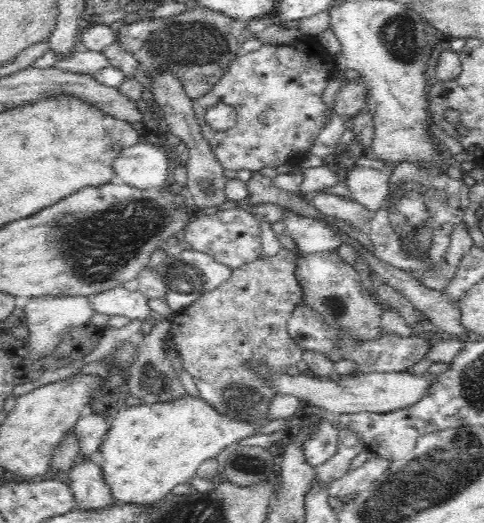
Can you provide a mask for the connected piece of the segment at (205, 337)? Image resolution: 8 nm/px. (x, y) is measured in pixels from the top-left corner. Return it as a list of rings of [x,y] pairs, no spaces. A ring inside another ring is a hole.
[[[281,249],[275,256],[259,256],[249,264],[232,269],[231,280],[219,288],[208,292],[191,306],[177,311],[170,320],[171,329],[168,338],[175,348],[175,355],[181,358],[183,374],[193,377],[199,389],[199,395],[215,405],[221,413],[246,417],[247,420],[260,420],[267,413],[268,405],[276,396],[271,388],[259,379],[253,378],[252,372],[244,371],[241,362],[248,357],[263,358],[271,362],[275,369],[286,369],[302,363],[302,347],[299,347],[289,333],[289,320],[299,307],[303,306],[303,293],[296,277],[296,258],[293,253]]]

